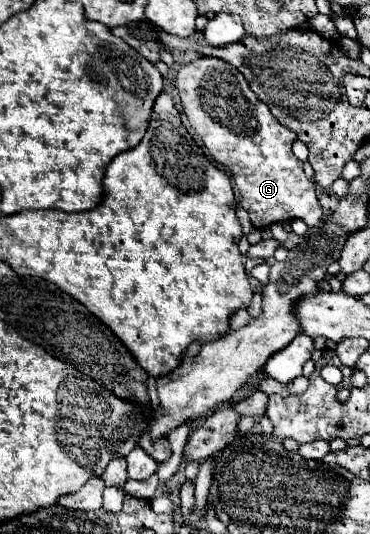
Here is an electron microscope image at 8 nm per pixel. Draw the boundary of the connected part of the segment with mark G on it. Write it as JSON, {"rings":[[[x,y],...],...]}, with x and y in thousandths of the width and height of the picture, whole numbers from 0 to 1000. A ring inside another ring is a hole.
{"rings":[[[535,109],[481,131],[476,165],[497,213],[568,292],[627,322],[649,386],[676,401],[686,427],[708,431],[730,419],[800,408],[822,412],[838,427],[870,423],[876,397],[859,382],[849,341],[827,333],[816,303],[789,285],[800,251],[746,228],[714,191],[676,187],[686,172],[654,135],[595,109]]]}

